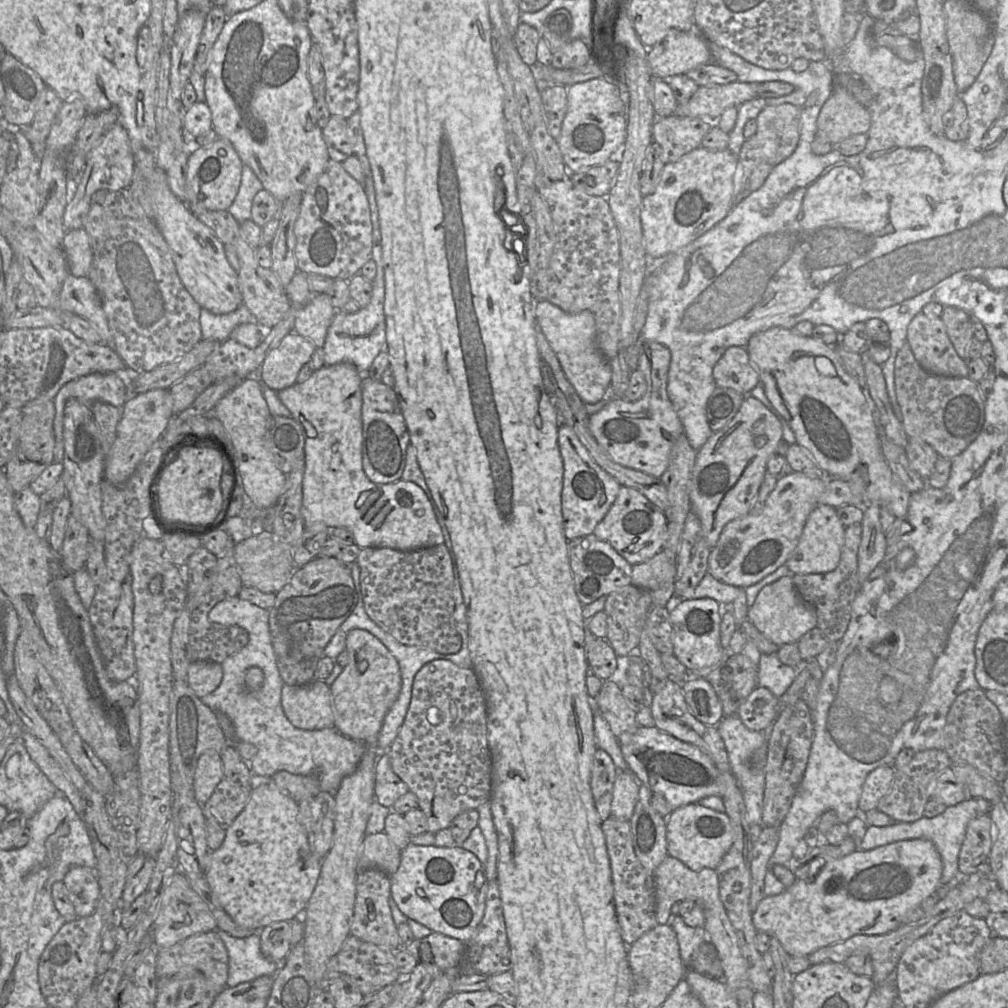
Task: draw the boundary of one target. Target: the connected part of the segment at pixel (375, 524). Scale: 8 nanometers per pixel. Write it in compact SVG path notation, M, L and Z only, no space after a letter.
M351 363L324 365L306 381L277 391L278 398L290 411L291 417L300 424L305 436L301 509L305 528L315 523L322 523L331 529L346 528L352 532L354 543L361 549L390 548L411 552L442 545L444 544L442 527L422 488L404 480L375 484L363 470L361 383L364 374Z

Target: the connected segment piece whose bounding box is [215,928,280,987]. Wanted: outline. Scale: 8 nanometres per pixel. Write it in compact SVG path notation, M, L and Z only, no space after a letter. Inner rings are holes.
M216 928L228 952L228 974L225 987L233 987L261 976L274 976L279 965L267 959L261 951L258 933L238 938Z

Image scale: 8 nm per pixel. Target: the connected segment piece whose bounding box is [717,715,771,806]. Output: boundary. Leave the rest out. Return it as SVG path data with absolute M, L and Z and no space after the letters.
M736 715L724 716L717 725L725 745L731 772L740 788L759 789L763 806L767 742L771 727L751 731Z

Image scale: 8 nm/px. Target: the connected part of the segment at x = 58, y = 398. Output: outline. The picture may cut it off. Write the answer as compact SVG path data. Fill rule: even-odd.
M93 373L67 382L53 399L55 408L53 463L62 463L64 457L63 417L65 402L68 399L74 398L88 405L101 401L122 408L131 396L126 374Z

